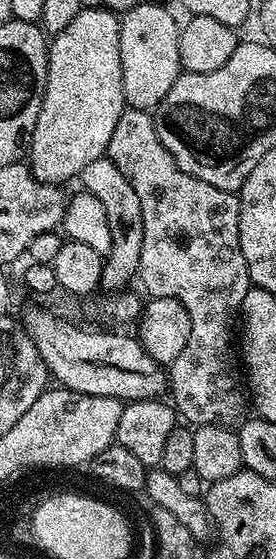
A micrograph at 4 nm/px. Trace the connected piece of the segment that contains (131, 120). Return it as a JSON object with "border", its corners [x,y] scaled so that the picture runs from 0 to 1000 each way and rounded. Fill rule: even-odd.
{"border":[[[460,191],[435,204],[435,218],[420,218],[420,233],[406,233],[406,247],[384,263],[384,279],[413,292],[420,304],[435,304],[435,311],[449,311],[449,318],[464,318],[464,326],[478,326],[478,340],[493,340],[493,354],[507,354],[522,426],[507,440],[496,499],[514,501],[518,517],[511,515],[511,521],[543,533],[638,533],[638,540],[652,540],[667,547],[667,555],[681,555],[681,569],[696,569],[696,597],[681,597],[681,619],[667,619],[667,626],[652,626],[652,640],[638,640],[609,655],[609,701],[612,707],[630,707],[630,716],[623,714],[627,728],[678,760],[779,758],[801,766],[859,767],[899,750],[913,737],[913,710],[899,699],[899,682],[884,671],[880,653],[870,649],[870,630],[855,621],[855,574],[866,571],[877,555],[884,526],[899,526],[899,519],[913,513],[906,485],[891,474],[884,454],[870,447],[870,369],[862,367],[862,352],[844,343],[783,340],[783,333],[754,333],[754,326],[725,326],[725,318],[696,318],[696,311],[652,304],[652,297],[623,283],[623,275],[609,275],[594,254],[580,254],[580,240],[565,240],[554,206],[504,193]]]}

